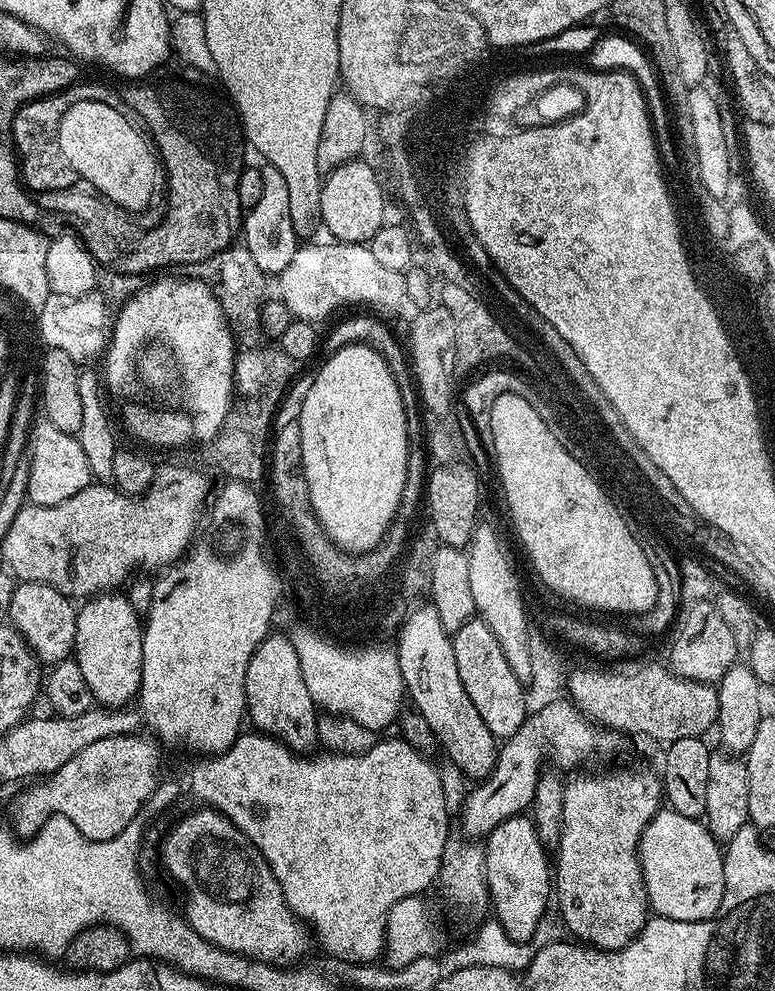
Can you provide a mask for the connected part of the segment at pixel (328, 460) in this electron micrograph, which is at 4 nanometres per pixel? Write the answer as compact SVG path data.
M353 342L345 348L339 348L336 352L331 353L327 359L328 361L317 370L316 377L313 378L312 385L309 386L308 393L305 394L304 401L300 404L300 417L298 417L302 444L300 467L304 469L306 486L308 487L308 502L321 531L341 552L359 554L369 552L374 546L378 546L380 540L384 539L386 530L392 524L400 505L408 473L408 419L406 418L406 410L402 406L402 394L398 394L398 382L390 370L390 366L386 366L382 354L378 354L368 344Z

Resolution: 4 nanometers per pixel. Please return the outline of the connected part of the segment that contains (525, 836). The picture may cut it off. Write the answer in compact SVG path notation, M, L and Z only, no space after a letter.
M531 815L506 818L506 822L499 824L486 837L482 847L488 899L495 919L499 920L511 940L531 941L545 919L544 911L548 904L550 908L550 897L554 892L554 872L550 867L550 856L539 841Z

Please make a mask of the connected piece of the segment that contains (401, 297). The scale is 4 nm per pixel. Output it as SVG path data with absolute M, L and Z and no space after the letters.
M316 242L305 243L308 244L305 248L304 245L297 247L290 266L286 266L286 270L278 273L278 280L280 280L279 299L284 302L295 319L321 322L320 320L326 319L335 308L344 308L347 304L365 304L368 307L365 309L376 314L396 312L400 307L405 307L404 272L395 272L386 266L381 266L378 263L378 258L374 258L368 244L312 243Z

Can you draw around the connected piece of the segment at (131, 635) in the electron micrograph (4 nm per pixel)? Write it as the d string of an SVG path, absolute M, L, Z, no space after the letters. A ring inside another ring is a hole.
M115 591L85 599L76 614L74 659L97 705L122 708L137 699L142 678L142 617L134 614L127 595Z

